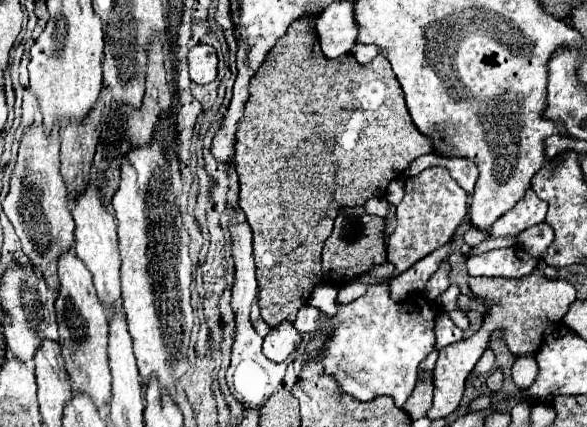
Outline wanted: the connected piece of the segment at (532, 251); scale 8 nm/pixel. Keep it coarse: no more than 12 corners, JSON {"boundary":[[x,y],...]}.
{"boundary":[[545,223],[519,235],[519,245],[535,259],[551,245],[553,231]]}

